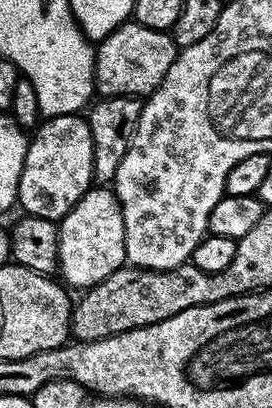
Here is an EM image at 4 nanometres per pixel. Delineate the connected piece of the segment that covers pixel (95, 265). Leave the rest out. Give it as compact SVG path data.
M90 188L78 200L76 207L72 207L72 211L68 211L68 215L62 218L58 225L58 269L60 274L62 273L61 280L67 286L75 285L78 291L85 291L100 284L104 279L108 279L108 275L112 275L112 271L123 268L127 264L125 234L124 215L113 188Z

